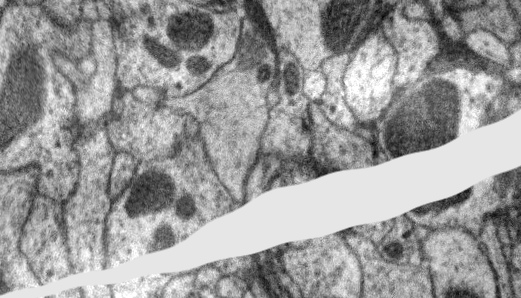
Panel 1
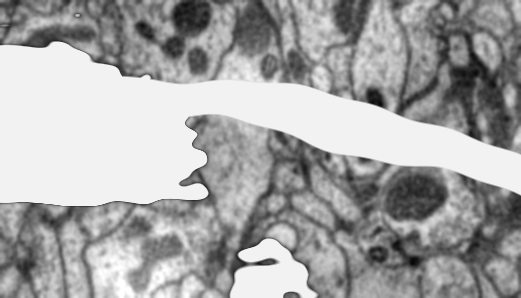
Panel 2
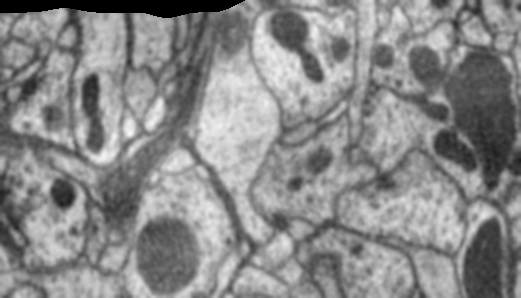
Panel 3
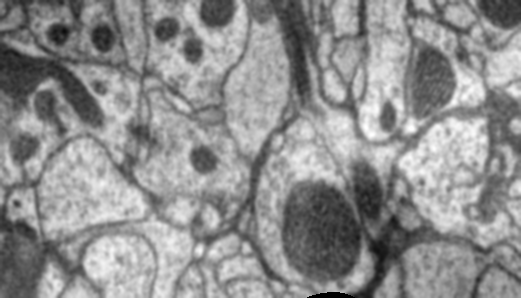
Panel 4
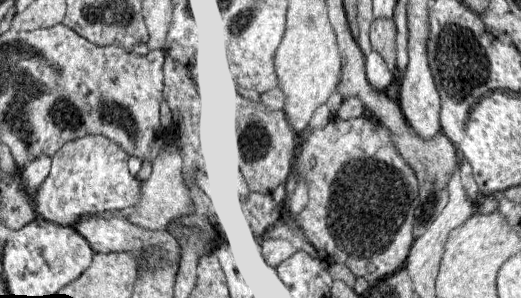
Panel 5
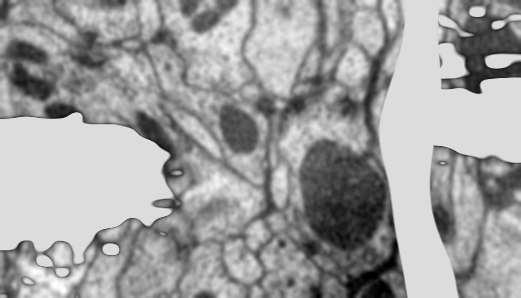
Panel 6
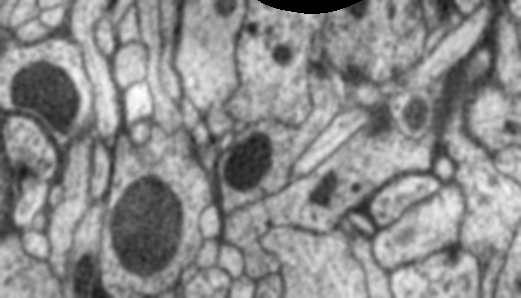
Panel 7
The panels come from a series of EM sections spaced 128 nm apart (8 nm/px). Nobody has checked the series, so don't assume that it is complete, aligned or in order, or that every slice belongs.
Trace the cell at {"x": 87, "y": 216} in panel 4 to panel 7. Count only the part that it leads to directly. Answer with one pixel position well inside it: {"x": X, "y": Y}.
{"x": 401, "y": 192}

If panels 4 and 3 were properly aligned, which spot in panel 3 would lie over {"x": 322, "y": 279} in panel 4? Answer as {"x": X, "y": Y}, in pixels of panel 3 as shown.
{"x": 173, "y": 297}

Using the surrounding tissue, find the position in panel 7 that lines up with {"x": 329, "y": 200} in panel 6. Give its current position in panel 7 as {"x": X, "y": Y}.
{"x": 160, "y": 234}

